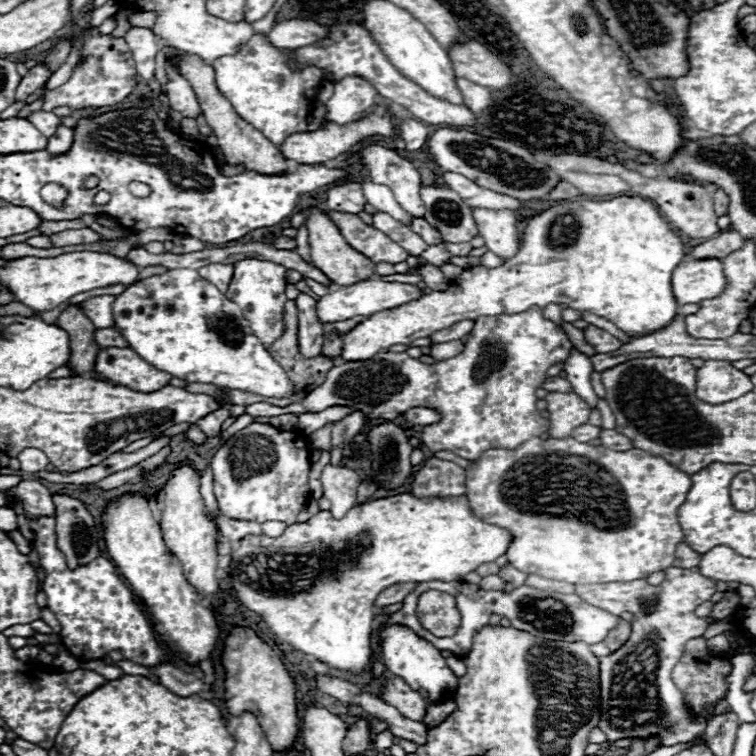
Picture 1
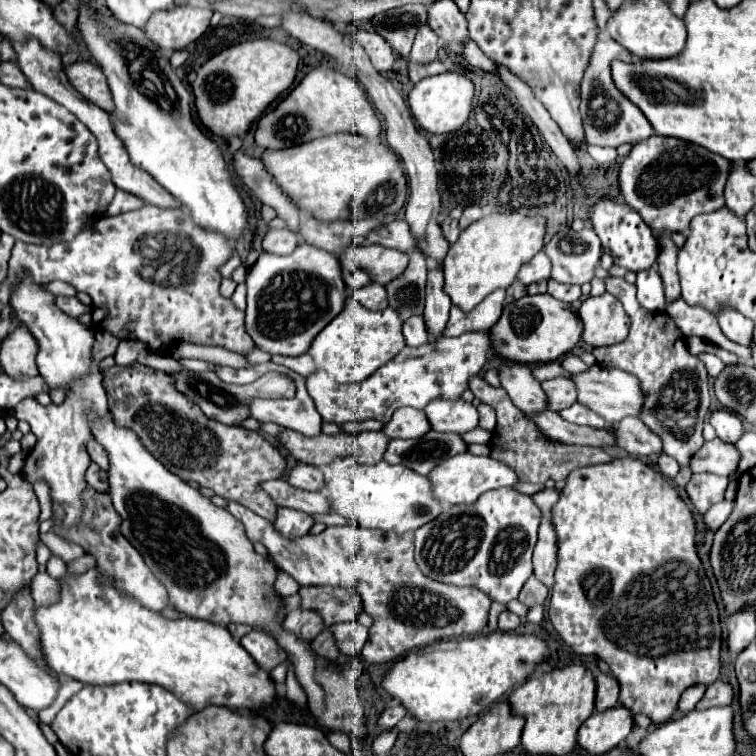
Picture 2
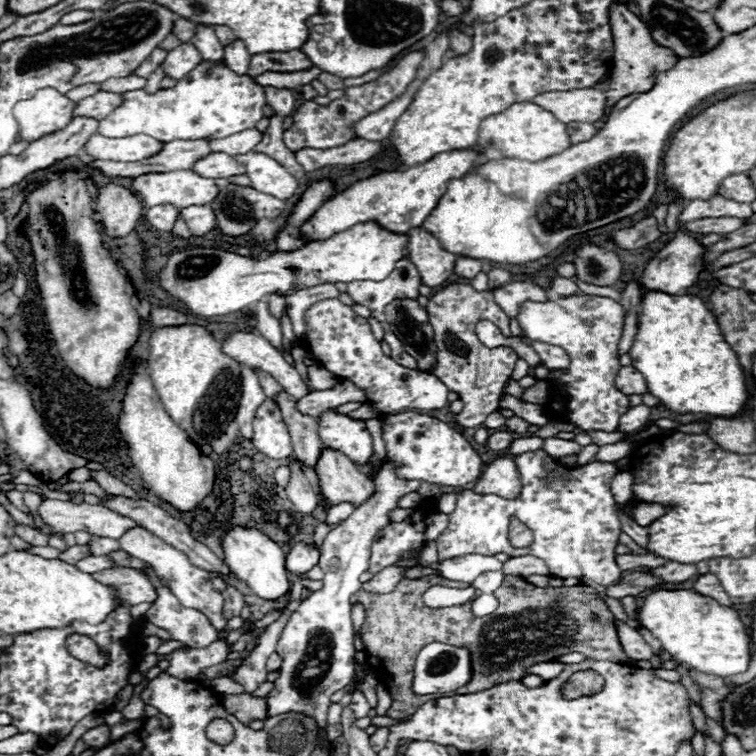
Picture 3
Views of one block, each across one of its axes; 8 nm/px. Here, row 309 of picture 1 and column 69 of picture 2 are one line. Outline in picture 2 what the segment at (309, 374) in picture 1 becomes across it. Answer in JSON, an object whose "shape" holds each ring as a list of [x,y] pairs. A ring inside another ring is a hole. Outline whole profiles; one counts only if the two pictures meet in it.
{"shape":[[[48,282],[42,288],[48,290],[50,294],[54,294],[54,296],[76,296],[76,290],[66,282]]]}

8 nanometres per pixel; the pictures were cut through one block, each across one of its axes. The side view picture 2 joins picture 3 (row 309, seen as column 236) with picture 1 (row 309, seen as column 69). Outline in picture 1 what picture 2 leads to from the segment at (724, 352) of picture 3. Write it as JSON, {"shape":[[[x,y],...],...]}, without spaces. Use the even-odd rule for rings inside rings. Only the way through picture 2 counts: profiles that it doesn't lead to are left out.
{"shape":[[[616,196],[616,198],[610,198],[610,200],[562,200],[560,204],[536,214],[528,226],[524,228],[524,238],[522,238],[522,244],[518,248],[518,254],[506,262],[504,266],[500,268],[486,268],[486,266],[474,266],[474,268],[464,268],[460,276],[456,276],[450,286],[444,290],[444,292],[432,292],[428,296],[422,296],[418,298],[418,302],[410,302],[406,306],[398,306],[394,310],[382,310],[378,314],[372,314],[368,320],[364,320],[362,324],[358,324],[354,330],[350,330],[346,336],[344,336],[344,346],[342,346],[342,360],[344,362],[352,362],[352,360],[368,360],[372,358],[374,354],[386,350],[388,346],[394,346],[394,344],[410,344],[412,340],[416,338],[426,338],[430,336],[432,332],[436,330],[442,330],[442,328],[450,328],[452,324],[456,322],[462,322],[462,320],[476,320],[478,316],[498,316],[498,314],[512,314],[512,312],[524,312],[532,306],[538,306],[538,308],[544,308],[546,304],[564,304],[568,308],[574,308],[578,312],[592,312],[596,316],[602,316],[606,320],[610,320],[612,324],[616,324],[620,330],[624,332],[632,332],[636,336],[642,336],[642,334],[648,334],[648,332],[656,332],[664,326],[668,326],[674,316],[676,316],[676,298],[672,294],[672,272],[674,268],[682,262],[684,258],[684,244],[680,242],[680,238],[670,230],[668,222],[660,216],[660,212],[656,210],[656,206],[650,202],[650,200],[644,200],[644,198],[638,198],[638,196]]]}

